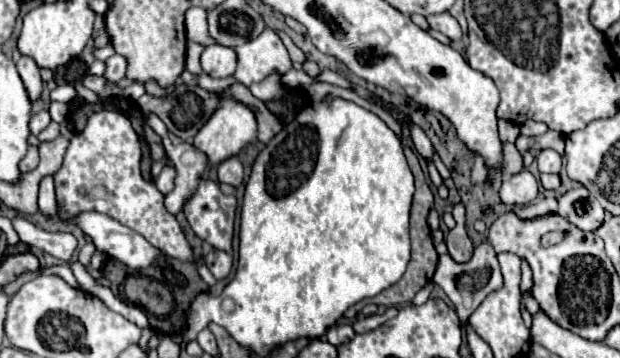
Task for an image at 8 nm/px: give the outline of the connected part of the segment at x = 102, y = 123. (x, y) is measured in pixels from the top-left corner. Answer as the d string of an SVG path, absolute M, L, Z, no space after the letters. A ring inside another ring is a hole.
M100 110L92 114L84 130L72 136L64 154L64 162L54 174L56 204L60 214L58 218L66 222L70 216L80 212L102 212L142 234L152 246L160 248L170 258L196 262L180 224L164 210L164 196L152 182L142 178L140 158L140 140L126 115L117 110Z

